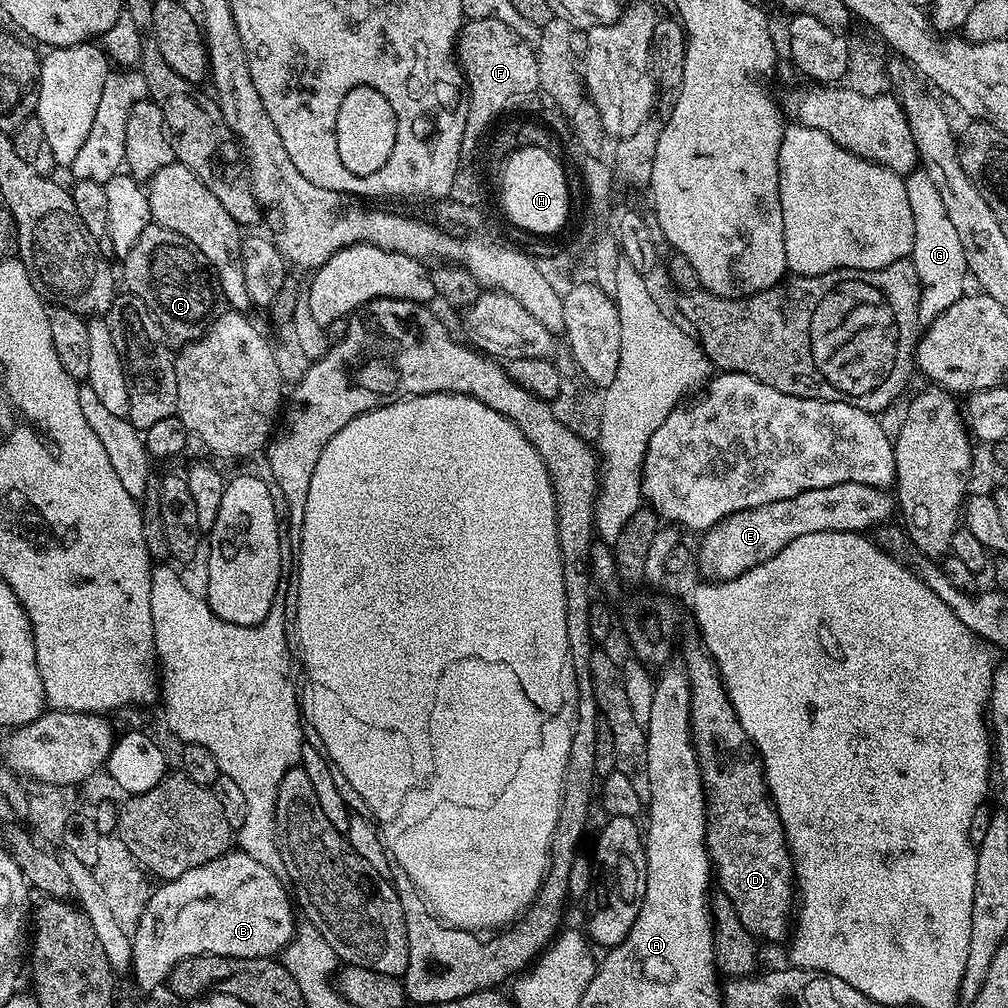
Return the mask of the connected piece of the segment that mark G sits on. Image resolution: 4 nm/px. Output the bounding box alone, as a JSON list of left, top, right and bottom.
[905,168,968,326]

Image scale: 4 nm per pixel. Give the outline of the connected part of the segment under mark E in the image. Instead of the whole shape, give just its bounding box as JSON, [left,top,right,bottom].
[698,482,894,581]

